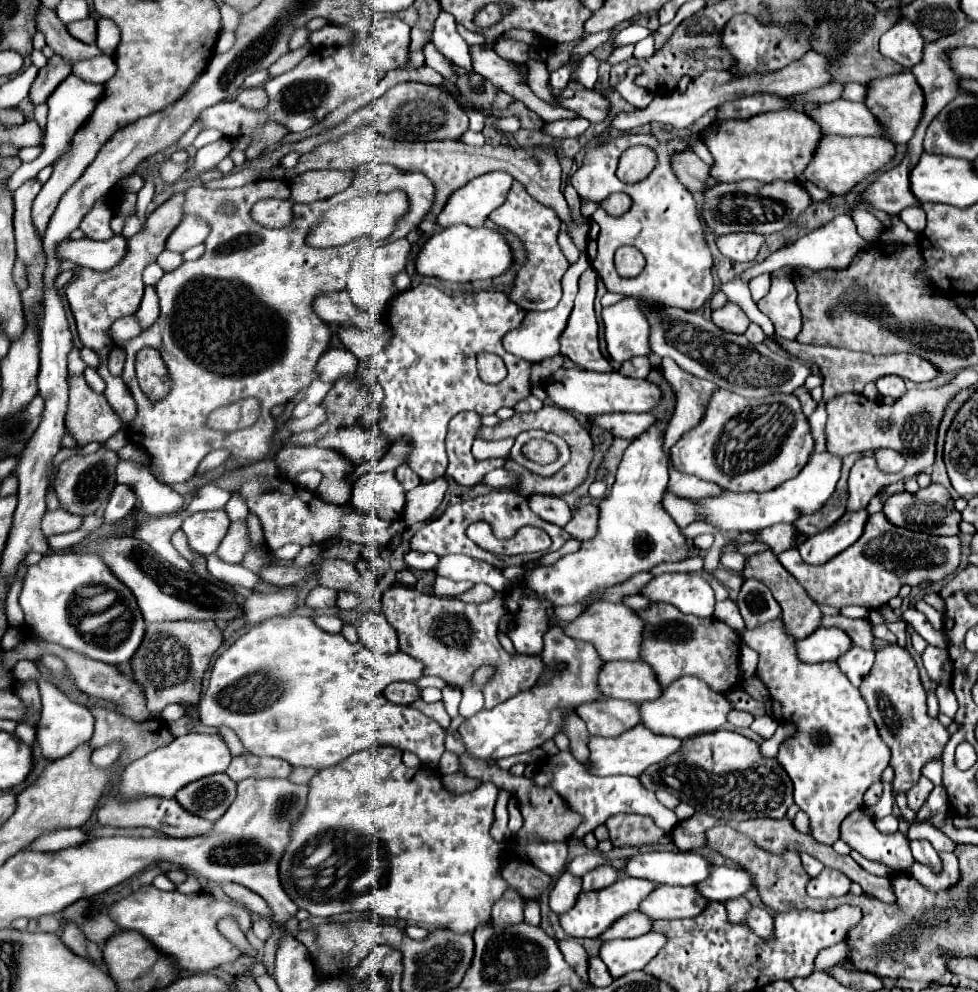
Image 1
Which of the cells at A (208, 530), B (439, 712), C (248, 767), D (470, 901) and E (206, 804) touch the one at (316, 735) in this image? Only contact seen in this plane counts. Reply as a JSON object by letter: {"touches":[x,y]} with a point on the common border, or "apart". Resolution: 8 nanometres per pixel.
{"A":"apart","B":{"touches":[429,716]},"C":{"touches":[272,756]},"D":{"touches":[346,758]},"E":"apart"}

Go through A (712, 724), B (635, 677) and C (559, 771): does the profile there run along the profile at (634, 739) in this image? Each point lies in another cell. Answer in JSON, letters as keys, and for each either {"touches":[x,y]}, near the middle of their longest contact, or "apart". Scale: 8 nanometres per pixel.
{"A":{"touches":[660,734]},"B":"apart","C":{"touches":[608,775]}}

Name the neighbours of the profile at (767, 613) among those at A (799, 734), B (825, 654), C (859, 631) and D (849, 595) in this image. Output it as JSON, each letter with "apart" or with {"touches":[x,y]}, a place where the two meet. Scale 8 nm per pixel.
{"A":{"touches":[759,626]},"B":"apart","C":"apart","D":"apart"}

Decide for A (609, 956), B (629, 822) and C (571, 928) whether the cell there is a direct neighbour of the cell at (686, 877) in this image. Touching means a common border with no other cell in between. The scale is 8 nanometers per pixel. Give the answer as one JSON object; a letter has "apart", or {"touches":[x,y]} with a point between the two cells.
{"A":"apart","B":{"touches":[647,847]},"C":{"touches":[638,878]}}

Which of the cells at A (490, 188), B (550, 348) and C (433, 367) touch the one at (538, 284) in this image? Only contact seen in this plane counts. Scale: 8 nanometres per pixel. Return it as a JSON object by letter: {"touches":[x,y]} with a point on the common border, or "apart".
{"A":{"touches":[503,201]},"B":{"touches":[559,299]},"C":{"touches":[515,302]}}

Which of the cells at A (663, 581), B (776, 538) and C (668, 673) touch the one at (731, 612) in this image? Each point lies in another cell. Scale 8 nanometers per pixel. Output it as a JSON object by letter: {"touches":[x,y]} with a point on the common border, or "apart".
{"A":{"touches":[714,607]},"B":"apart","C":{"touches":[727,624]}}

